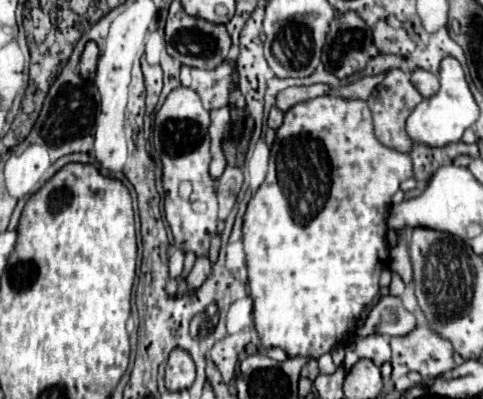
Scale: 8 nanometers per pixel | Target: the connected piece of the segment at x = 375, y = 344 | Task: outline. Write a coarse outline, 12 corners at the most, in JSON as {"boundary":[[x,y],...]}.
{"boundary":[[354,336],[346,344],[344,372],[360,358],[390,360],[388,336]]}

